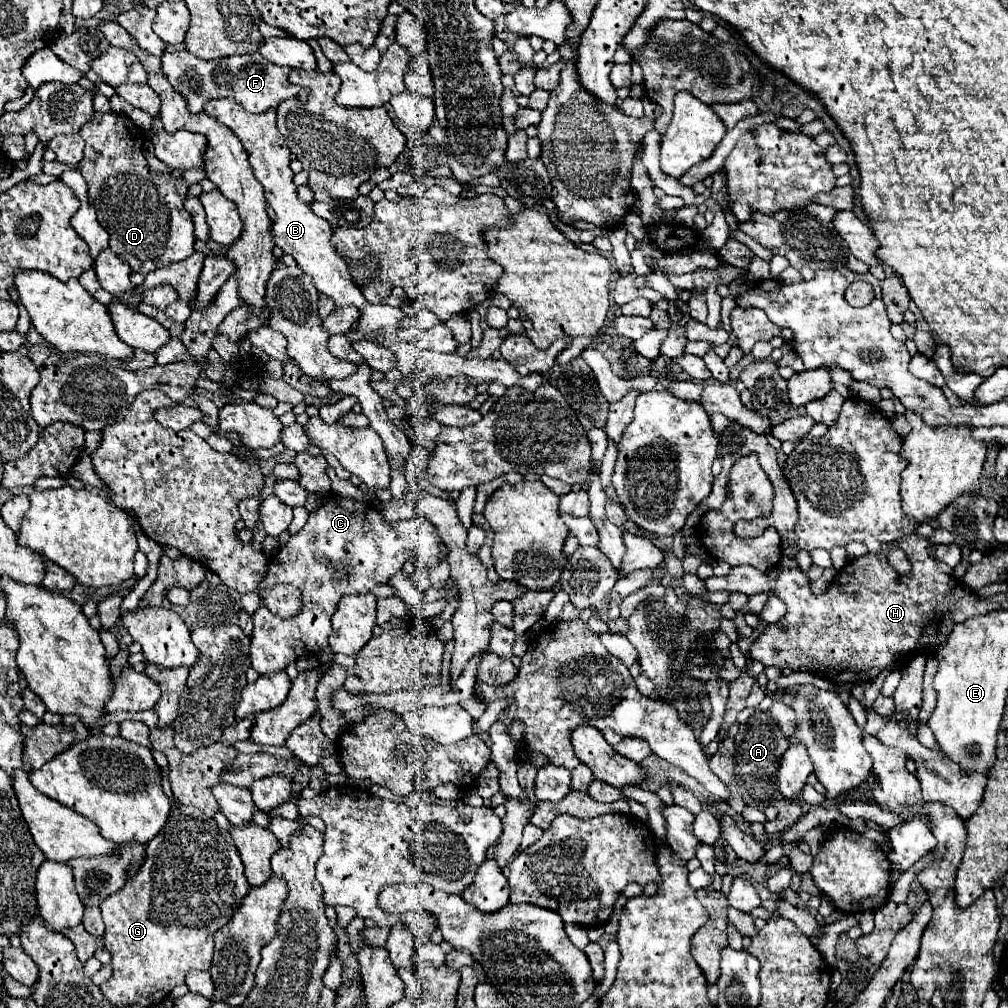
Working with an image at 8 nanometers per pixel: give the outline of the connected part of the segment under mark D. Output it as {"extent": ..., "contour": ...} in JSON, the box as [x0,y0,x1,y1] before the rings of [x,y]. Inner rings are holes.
{"extent":[80,112,194,274],"contour":[[[94,112],[92,120],[82,128],[80,136],[84,138],[84,156],[80,160],[80,174],[88,182],[88,198],[94,204],[98,222],[110,234],[110,250],[126,262],[132,272],[148,274],[156,268],[162,268],[172,262],[180,262],[194,252],[194,224],[190,214],[184,210],[184,198],[188,184],[182,178],[170,174],[154,172],[142,156],[142,130],[124,114]]]}

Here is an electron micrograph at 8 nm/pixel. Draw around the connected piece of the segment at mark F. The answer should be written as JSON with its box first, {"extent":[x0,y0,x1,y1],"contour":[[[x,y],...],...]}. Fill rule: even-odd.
{"extent":[162,50,300,114],"contour":[[[182,50],[162,54],[162,72],[168,82],[186,98],[186,108],[192,114],[204,112],[204,102],[210,98],[226,98],[232,96],[238,104],[242,104],[248,112],[266,112],[276,108],[280,102],[298,96],[300,88],[288,82],[290,68],[280,68],[276,64],[266,62],[258,52],[246,56],[228,56],[218,60],[200,60],[194,54]]]}

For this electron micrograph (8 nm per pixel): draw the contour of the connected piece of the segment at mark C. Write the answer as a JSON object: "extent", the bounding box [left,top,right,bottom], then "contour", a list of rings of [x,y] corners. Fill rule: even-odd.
{"extent":[252,494,444,676],"contour":[[[332,494],[328,504],[312,512],[306,526],[298,534],[292,534],[268,562],[268,574],[258,590],[270,590],[274,584],[292,584],[302,592],[304,604],[298,616],[284,620],[274,616],[266,610],[266,604],[260,602],[260,608],[252,614],[252,668],[260,676],[274,674],[276,670],[286,670],[290,662],[296,662],[308,652],[322,652],[328,648],[330,618],[340,596],[366,594],[372,588],[386,584],[406,560],[430,568],[444,556],[444,542],[434,534],[434,526],[428,518],[414,516],[390,524],[370,504]]]}

